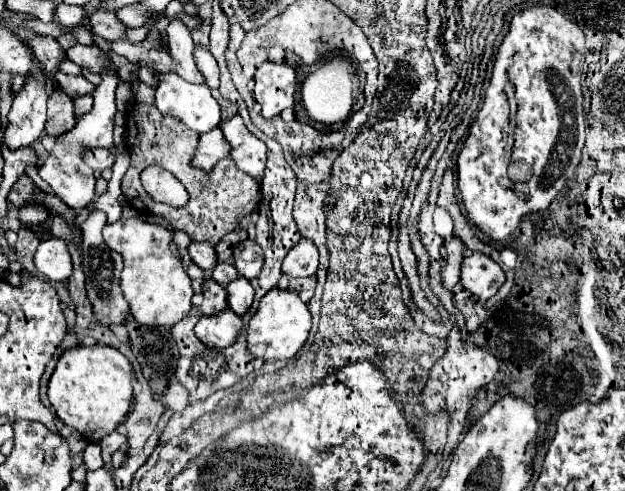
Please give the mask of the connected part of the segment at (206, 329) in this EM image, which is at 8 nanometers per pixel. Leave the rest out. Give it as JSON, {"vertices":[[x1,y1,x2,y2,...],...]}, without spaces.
{"vertices":[[225,309,213,317,201,317,195,325,195,335,209,349,225,349,237,341,243,329,243,321,231,309]]}

